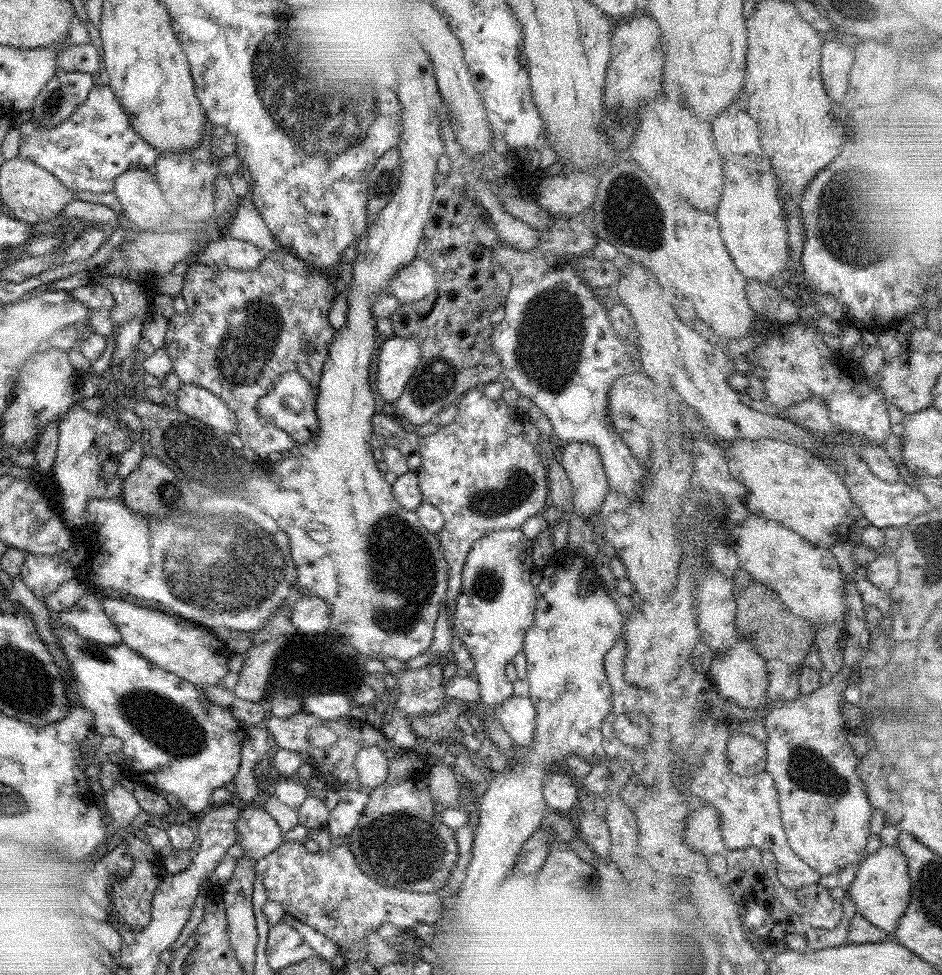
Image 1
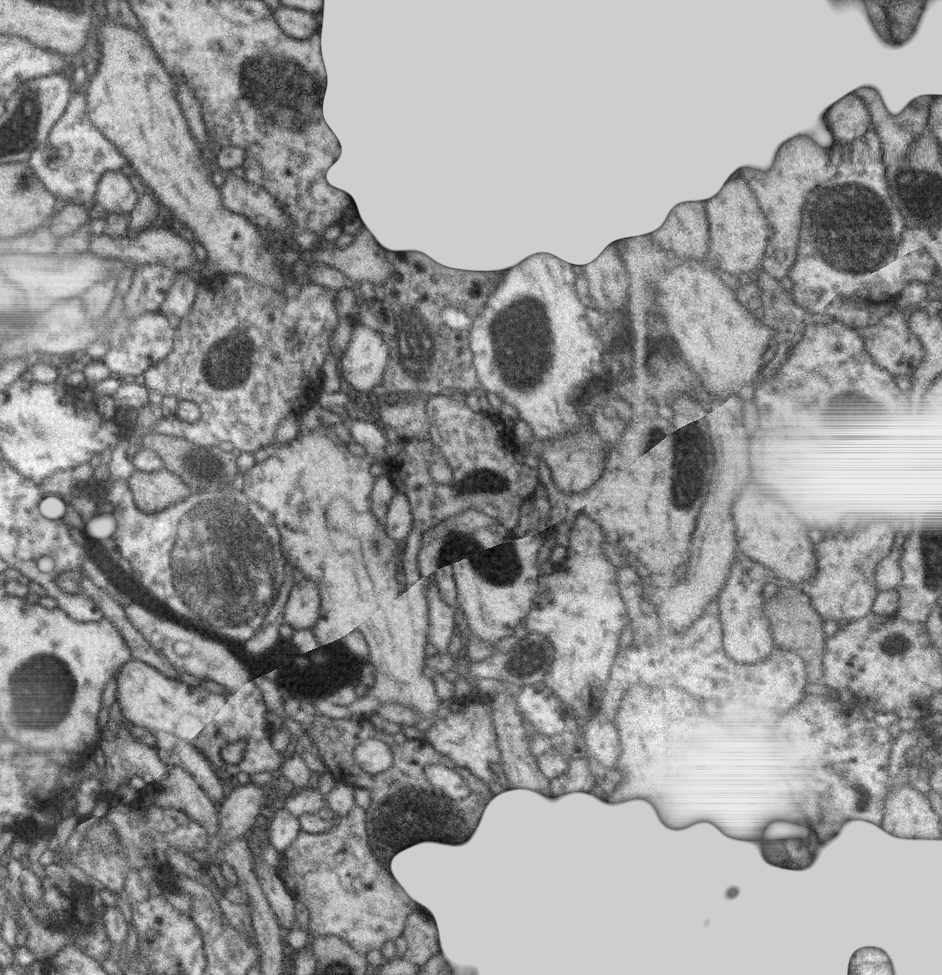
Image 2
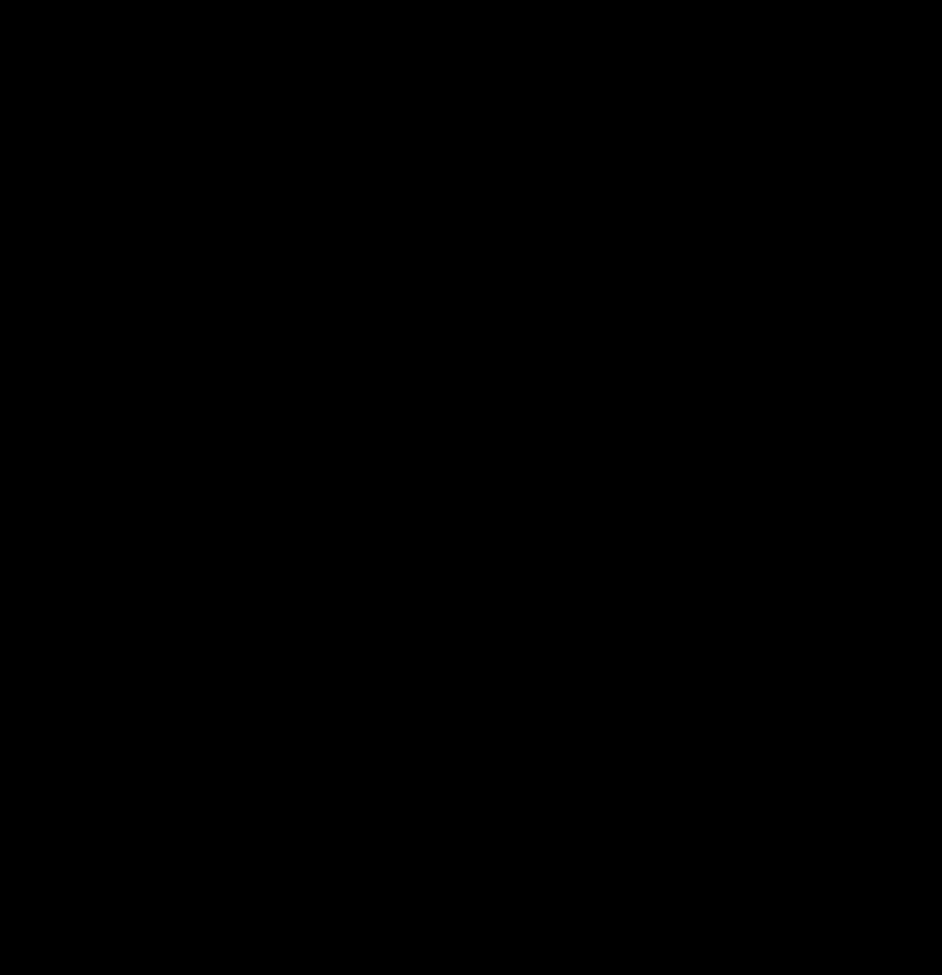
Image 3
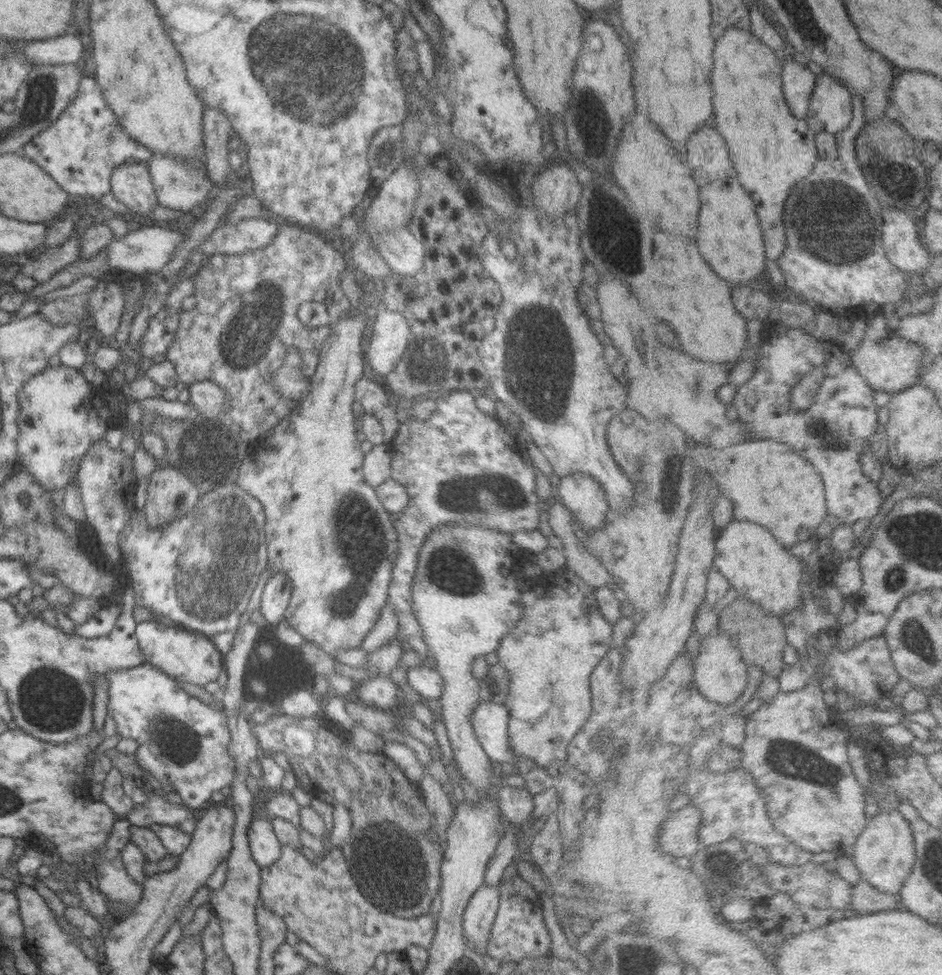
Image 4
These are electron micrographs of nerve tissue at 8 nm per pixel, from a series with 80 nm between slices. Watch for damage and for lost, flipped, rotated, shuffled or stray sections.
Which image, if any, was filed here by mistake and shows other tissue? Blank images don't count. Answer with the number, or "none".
none

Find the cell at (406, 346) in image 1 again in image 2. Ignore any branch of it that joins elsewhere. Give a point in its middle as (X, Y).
(364, 360)

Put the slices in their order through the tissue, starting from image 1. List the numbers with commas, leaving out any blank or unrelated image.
1, 4, 2

